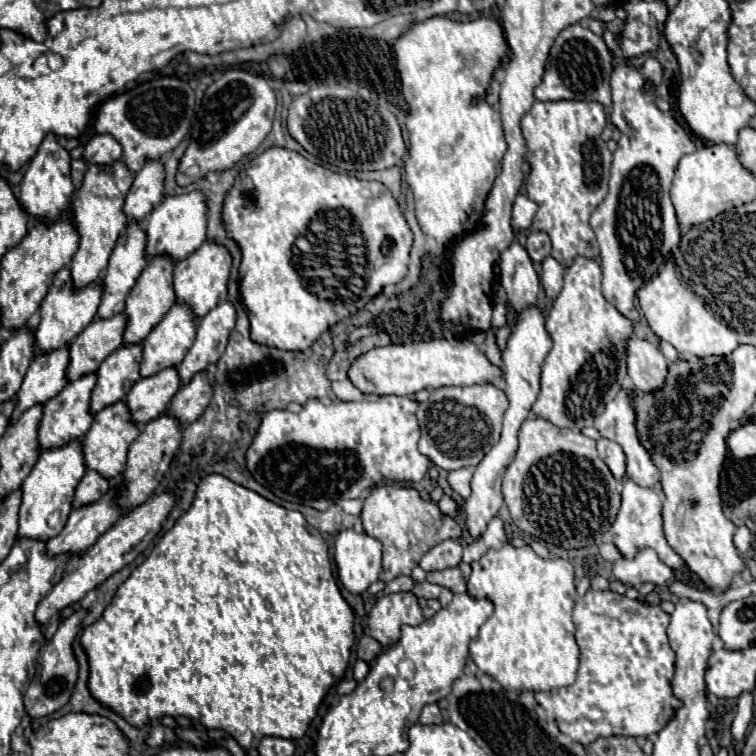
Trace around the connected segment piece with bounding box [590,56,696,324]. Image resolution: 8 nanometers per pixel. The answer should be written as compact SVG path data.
M614 56L610 116L622 132L622 138L612 160L608 196L590 218L590 226L600 244L600 266L604 274L602 294L634 324L640 322L640 314L634 308L636 290L658 270L680 240L680 226L670 200L670 184L678 160L696 150L688 132L672 116L658 110L654 94L644 90L646 80L652 80L652 84L662 80L662 66L656 58L648 58L644 68L638 70Z

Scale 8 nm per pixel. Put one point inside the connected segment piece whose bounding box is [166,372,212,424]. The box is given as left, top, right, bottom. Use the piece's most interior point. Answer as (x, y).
(191, 400)

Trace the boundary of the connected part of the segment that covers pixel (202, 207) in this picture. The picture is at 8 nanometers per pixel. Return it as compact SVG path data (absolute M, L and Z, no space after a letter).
M200 190L182 196L168 196L154 208L150 220L146 220L146 258L170 256L174 262L186 260L206 242L206 198Z

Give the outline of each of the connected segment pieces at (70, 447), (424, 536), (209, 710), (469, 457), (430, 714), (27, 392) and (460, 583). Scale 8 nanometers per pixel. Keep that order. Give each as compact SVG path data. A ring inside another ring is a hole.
M74 440L62 448L42 452L38 456L38 462L34 464L30 476L22 484L22 504L20 504L20 514L18 514L18 538L32 538L32 540L54 538L68 520L68 514L72 510L74 490L76 490L80 478L84 476L84 472L86 472L86 466L84 466L84 456L82 456L82 444L78 440Z
M396 484L376 486L362 506L364 532L384 546L382 582L390 582L398 576L410 576L412 568L418 566L420 558L444 540L462 540L462 526L450 518L444 518L434 502L422 500L414 488L400 488Z
M208 474L200 480L192 506L176 520L176 524L158 540L150 556L132 570L132 574L118 586L112 602L106 606L100 620L84 628L80 638L82 648L88 656L90 694L108 710L120 714L128 724L144 728L150 720L160 720L162 716L186 716L200 722L204 728L226 730L244 750L254 750L264 736L280 738L302 738L310 722L318 714L318 706L324 700L330 686L342 680L350 648L354 644L354 614L340 594L340 588L332 576L332 564L328 556L328 546L320 532L310 526L304 516L296 510L286 510L264 496L228 480L222 474Z
M492 384L474 386L444 386L430 394L426 402L418 406L418 422L422 430L420 452L426 454L438 468L474 468L498 442L502 416L508 408L508 398Z
M428 704L424 706L422 714L420 714L420 722L422 724L442 724L442 712L436 704Z
M54 350L48 354L34 356L24 376L22 388L16 394L16 408L10 422L16 422L28 408L52 400L68 384L66 380L68 362L70 362L68 350Z
M448 568L448 570L436 570L436 572L428 572L428 582L438 584L442 588L456 592L466 592L466 580L460 572L460 568Z

